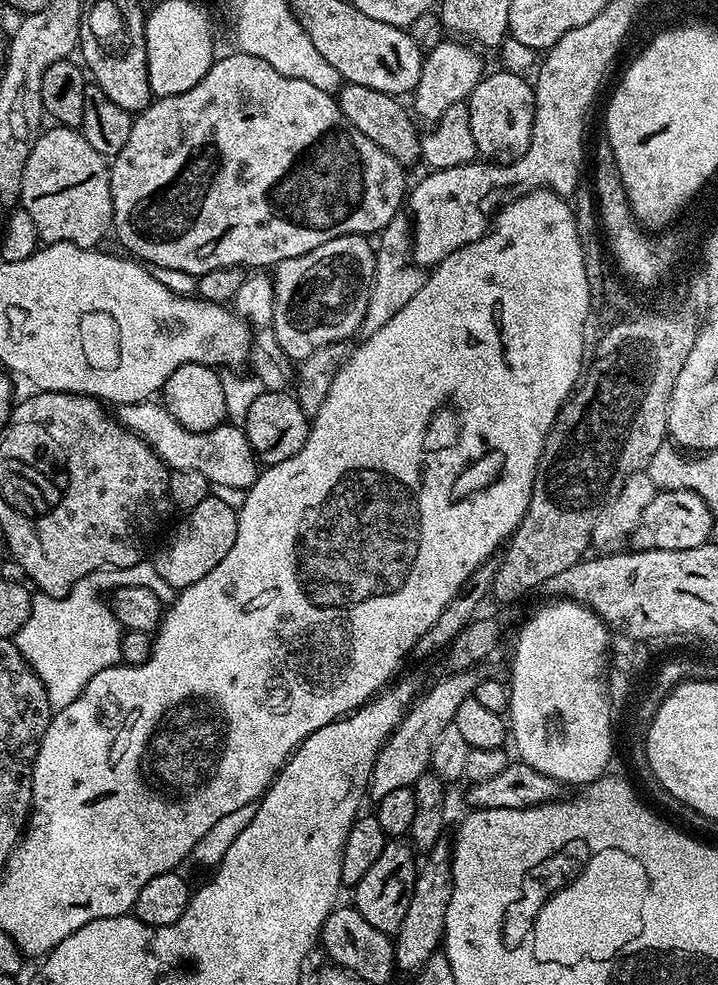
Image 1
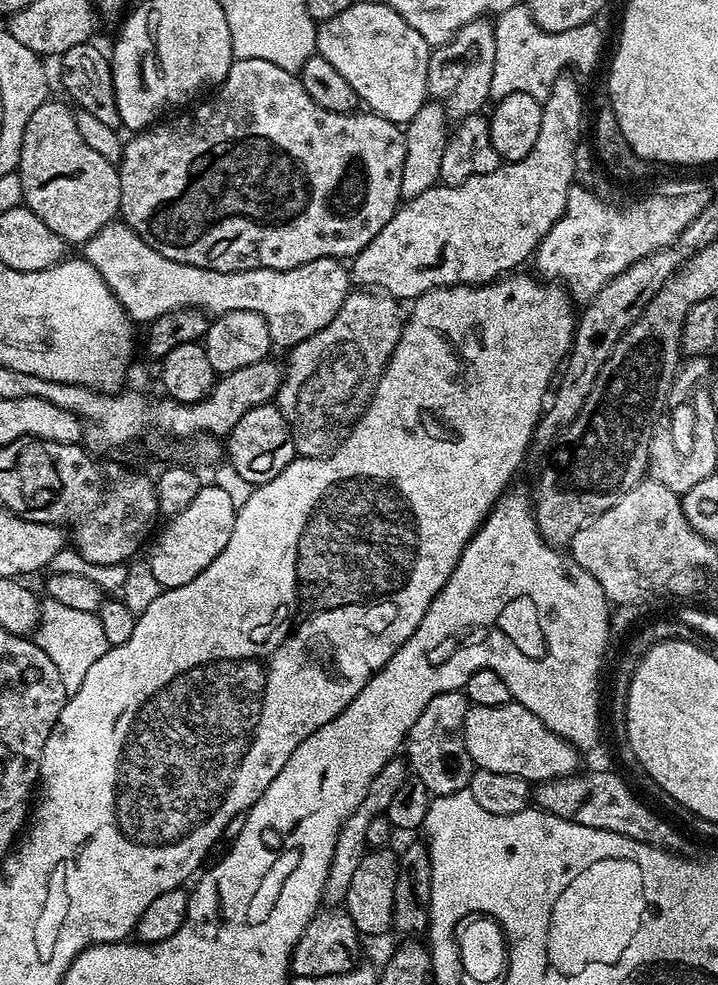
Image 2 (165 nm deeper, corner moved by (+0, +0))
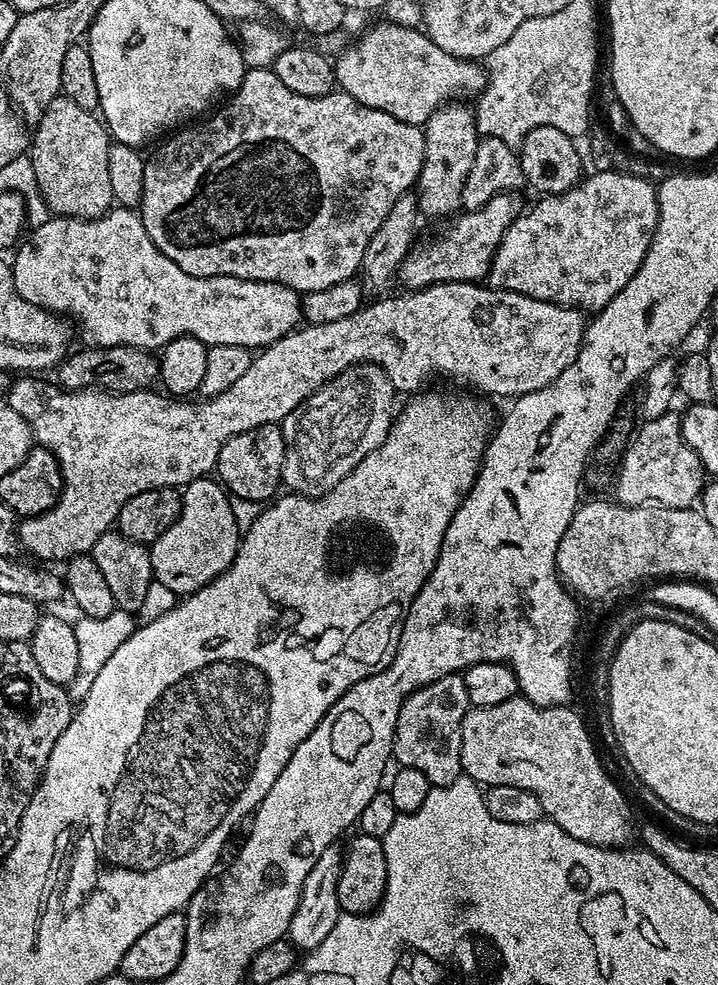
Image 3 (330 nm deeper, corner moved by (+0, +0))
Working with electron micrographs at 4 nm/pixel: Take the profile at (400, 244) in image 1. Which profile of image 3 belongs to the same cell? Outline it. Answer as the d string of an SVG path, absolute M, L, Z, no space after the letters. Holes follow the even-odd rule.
M355 364L350 366L342 374L335 376L330 382L326 382L310 398L306 398L282 421L284 433L284 465L280 479L283 487L289 493L298 496L324 496L346 474L366 458L388 437L394 419L394 409L397 407L398 393L390 378L376 364Z

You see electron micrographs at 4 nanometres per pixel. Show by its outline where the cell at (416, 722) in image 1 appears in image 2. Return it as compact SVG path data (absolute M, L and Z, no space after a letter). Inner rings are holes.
M397 758L386 762L386 766L382 766L382 770L374 778L374 782L370 782L370 790L366 790L366 798L362 798L358 810L354 810L354 814L350 814L350 818L346 818L346 822L334 842L334 858L330 858L330 870L326 874L323 899L325 905L343 905L346 890L350 890L350 882L353 880L359 864L362 863L365 852L369 851L366 830L370 826L370 822L374 822L374 818L387 813L394 793L402 786L402 782L408 780L409 775L409 765L403 759Z

